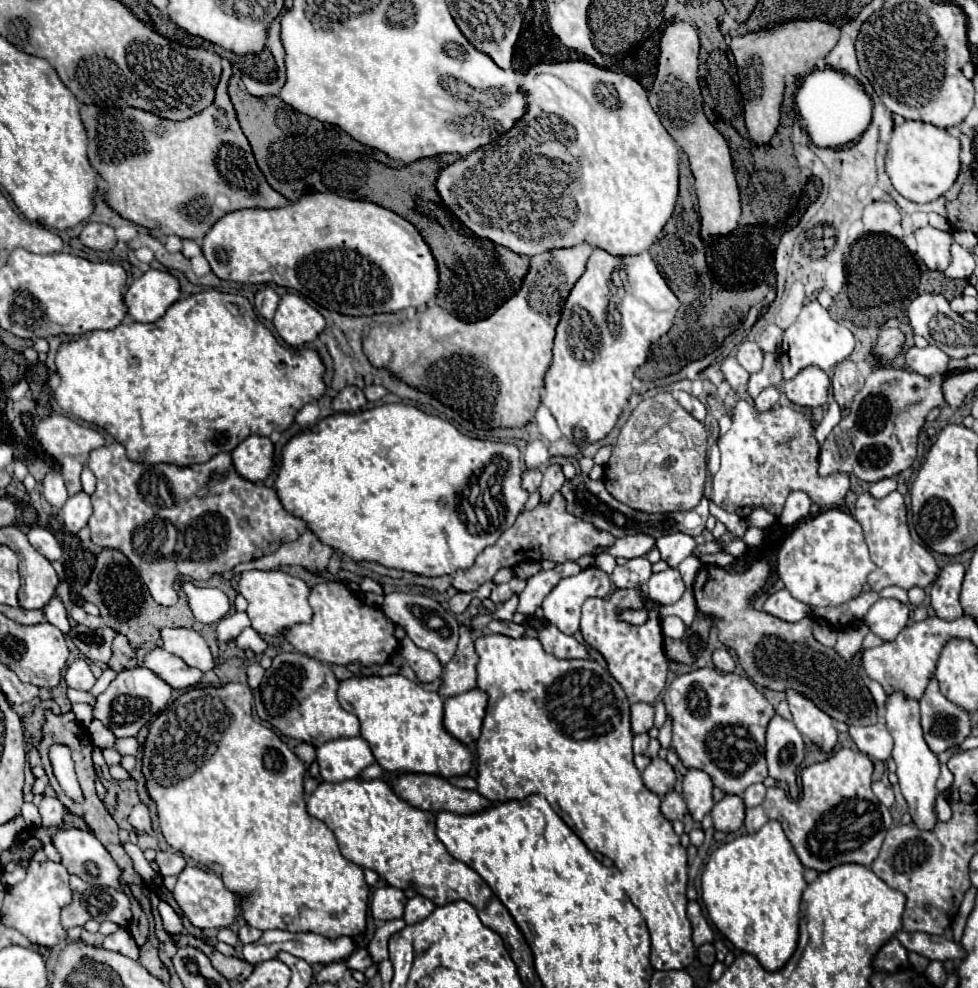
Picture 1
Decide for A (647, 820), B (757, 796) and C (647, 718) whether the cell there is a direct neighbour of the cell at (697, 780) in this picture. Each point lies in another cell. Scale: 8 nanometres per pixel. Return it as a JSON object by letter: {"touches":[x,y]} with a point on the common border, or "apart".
{"A":"apart","B":"apart","C":"apart"}

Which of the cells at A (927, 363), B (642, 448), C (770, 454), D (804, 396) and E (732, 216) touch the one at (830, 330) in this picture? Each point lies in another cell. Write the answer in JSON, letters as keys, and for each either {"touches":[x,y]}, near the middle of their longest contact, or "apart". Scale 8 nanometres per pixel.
{"A":"apart","B":"apart","C":"apart","D":{"touches":[808,366]},"E":"apart"}

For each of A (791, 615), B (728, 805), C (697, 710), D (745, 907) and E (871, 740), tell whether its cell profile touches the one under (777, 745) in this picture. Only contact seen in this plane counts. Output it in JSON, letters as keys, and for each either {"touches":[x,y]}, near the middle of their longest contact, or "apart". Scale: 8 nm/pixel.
{"A":"apart","B":"apart","C":{"touches":[764,745]},"D":"apart","E":"apart"}

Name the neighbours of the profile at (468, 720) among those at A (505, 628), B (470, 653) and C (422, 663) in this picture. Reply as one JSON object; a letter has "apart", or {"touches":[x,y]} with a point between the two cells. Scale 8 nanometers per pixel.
{"A":"apart","B":{"touches":[460,694]},"C":"apart"}

